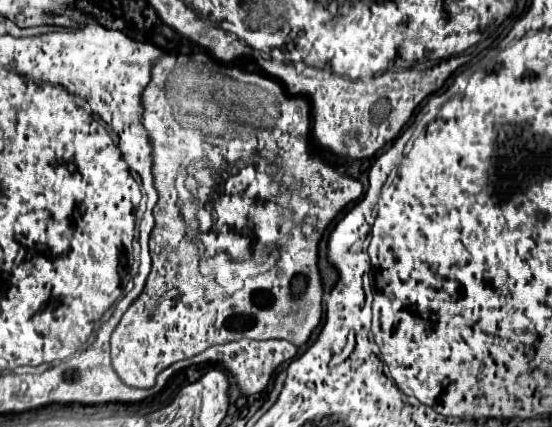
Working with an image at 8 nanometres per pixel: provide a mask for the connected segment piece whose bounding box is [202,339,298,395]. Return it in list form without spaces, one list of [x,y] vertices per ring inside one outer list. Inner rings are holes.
[[[240,339],[232,341],[226,345],[217,345],[206,350],[206,355],[202,355],[202,363],[213,362],[222,363],[224,369],[228,369],[236,379],[244,395],[254,395],[266,389],[270,377],[274,371],[284,363],[296,357],[298,349],[288,343],[288,341],[254,341],[254,339]]]

